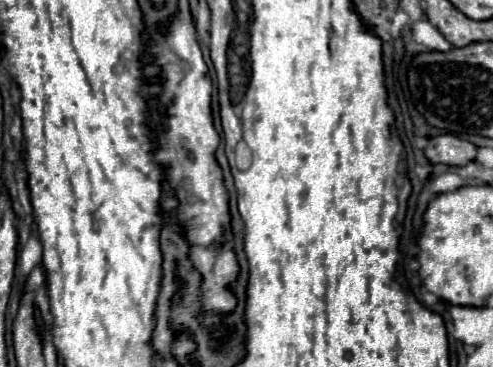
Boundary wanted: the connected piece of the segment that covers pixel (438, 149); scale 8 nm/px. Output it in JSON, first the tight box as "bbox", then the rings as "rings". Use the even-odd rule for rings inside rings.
{"bbox":[425,133,477,165],"rings":[[[443,133],[433,137],[425,147],[425,155],[431,163],[445,163],[445,165],[467,165],[477,157],[477,145],[471,141],[459,138],[453,133]]]}

